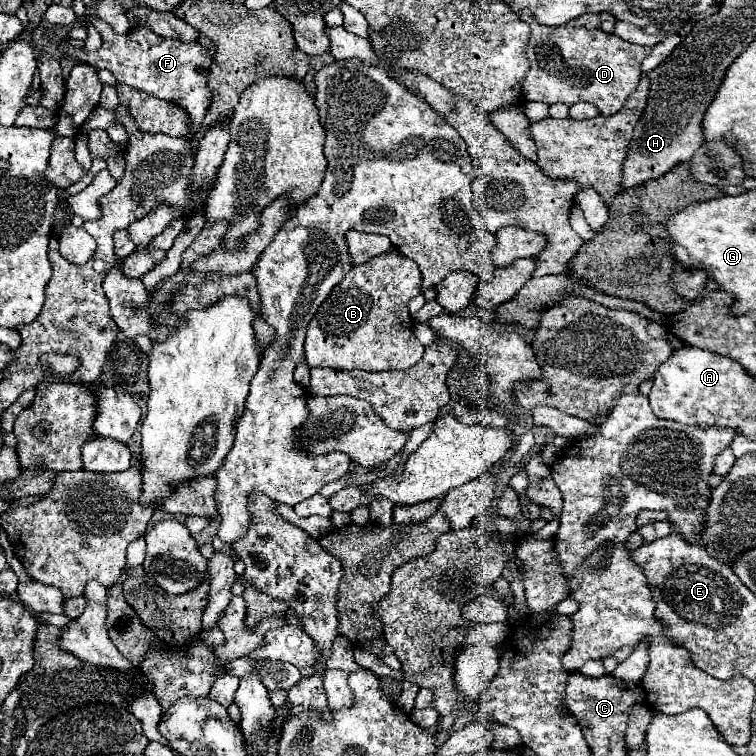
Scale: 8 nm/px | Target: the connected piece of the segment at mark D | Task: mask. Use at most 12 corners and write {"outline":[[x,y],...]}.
{"outline":[[530,14],[522,96],[616,114],[650,46]]}

